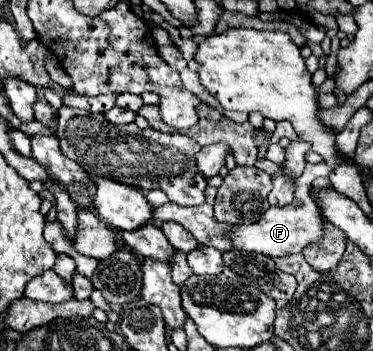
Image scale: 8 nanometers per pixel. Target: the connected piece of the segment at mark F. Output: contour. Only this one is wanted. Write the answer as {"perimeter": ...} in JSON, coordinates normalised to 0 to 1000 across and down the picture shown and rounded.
{"perimeter":[[[823,464],[818,481],[794,510],[794,573],[777,590],[724,590],[692,635],[665,641],[622,641],[606,675],[622,692],[622,709],[702,721],[718,732],[767,732],[783,721],[804,721],[831,687],[853,687],[863,675],[863,624],[853,613],[853,590],[831,561],[831,530],[855,501],[879,504],[890,481],[869,464]]]}

